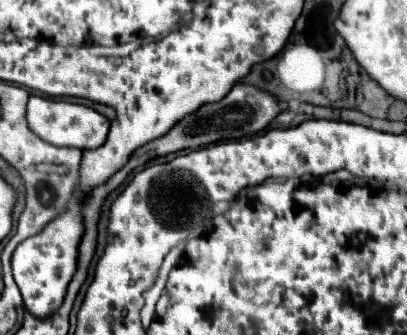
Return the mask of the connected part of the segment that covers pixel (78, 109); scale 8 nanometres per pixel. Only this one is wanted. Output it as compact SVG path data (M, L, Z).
M30 96L28 106L26 106L26 122L30 130L38 138L42 138L48 144L54 146L70 146L70 148L80 148L80 150L94 150L100 148L106 142L110 122L96 110L82 106L82 104L72 104L64 100L50 100L42 96Z

